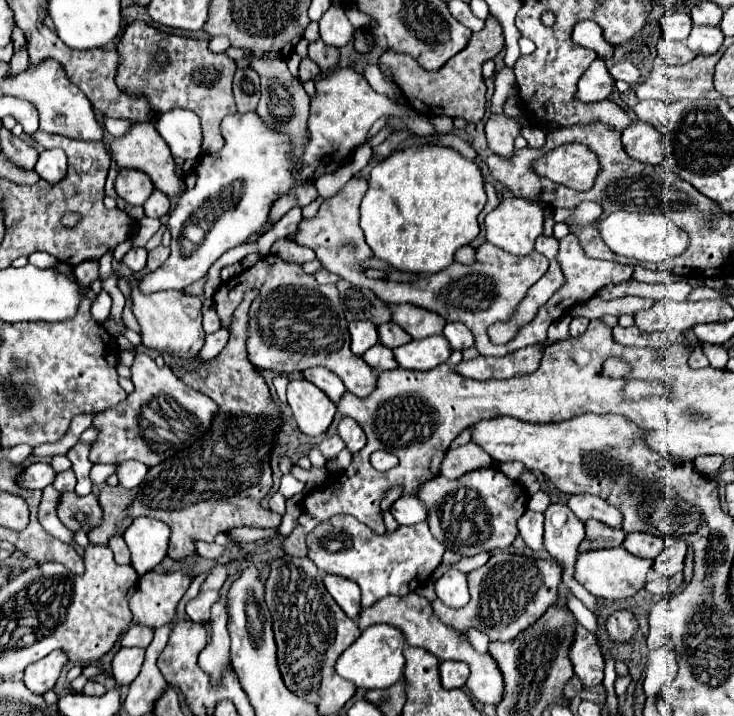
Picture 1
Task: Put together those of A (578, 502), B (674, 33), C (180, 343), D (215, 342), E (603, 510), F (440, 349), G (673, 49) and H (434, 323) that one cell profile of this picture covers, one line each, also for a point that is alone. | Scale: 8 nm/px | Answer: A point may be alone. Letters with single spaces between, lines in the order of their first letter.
A E
B
C
D
F
G
H

